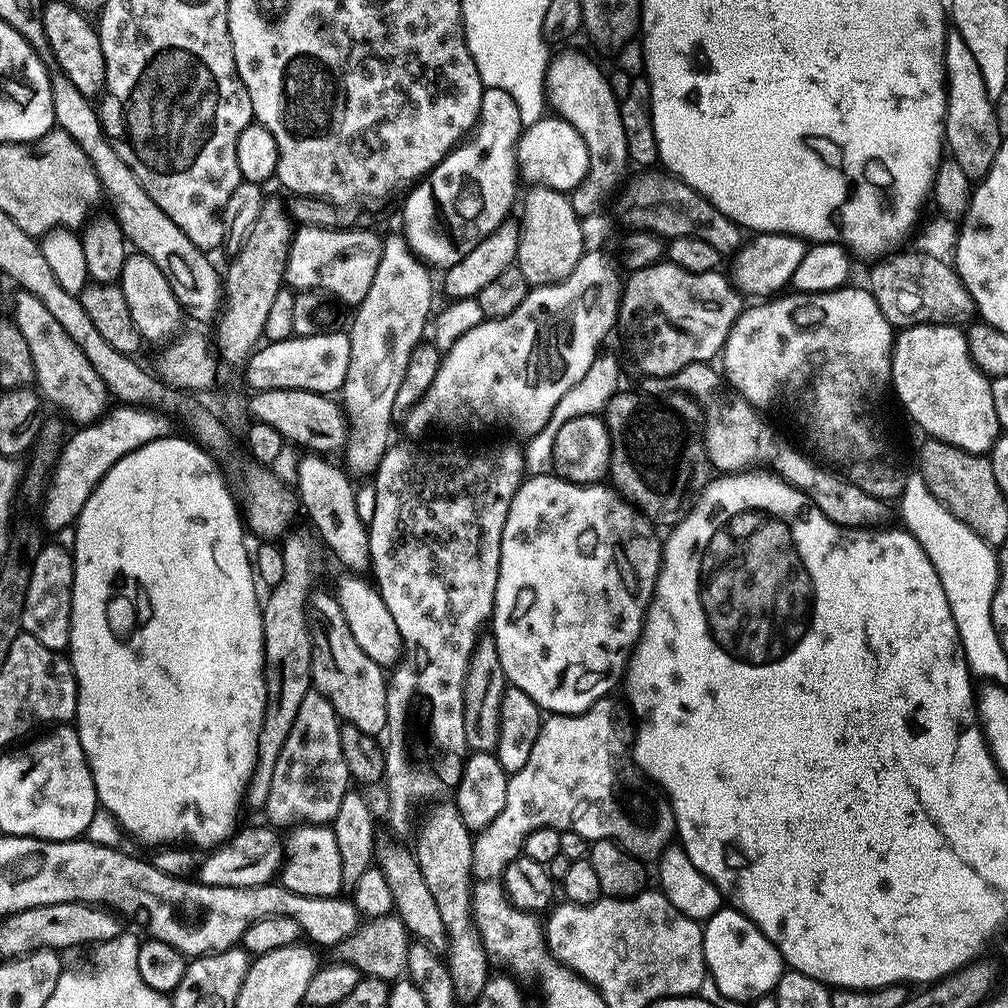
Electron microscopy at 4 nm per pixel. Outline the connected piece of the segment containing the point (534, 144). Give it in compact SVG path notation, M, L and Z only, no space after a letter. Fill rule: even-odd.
M552 114L538 122L527 125L521 131L516 143L516 167L521 181L541 188L553 188L565 194L571 194L586 178L588 152L586 143L568 121Z

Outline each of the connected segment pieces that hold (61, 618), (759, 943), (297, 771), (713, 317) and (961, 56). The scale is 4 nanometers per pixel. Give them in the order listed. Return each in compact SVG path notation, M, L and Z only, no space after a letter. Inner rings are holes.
M45 543L38 558L34 558L30 570L30 586L26 586L26 606L22 606L21 629L29 632L42 646L64 652L70 638L70 610L72 609L72 587L74 566L71 551L60 544Z
M721 907L720 911L715 912L709 920L703 921L702 927L704 930L704 967L711 983L716 984L722 994L735 1000L755 1002L758 998L775 993L776 983L786 971L785 962L779 950L774 946L774 942L770 942L770 938L766 938L766 934L762 934L762 930L754 926L754 922L750 922L750 918L746 918L739 908Z
M315 688L308 691L306 697L298 708L294 725L291 726L290 734L283 743L282 752L275 762L273 781L270 782L270 791L267 800L262 806L266 812L267 823L271 827L292 828L304 824L330 824L338 814L338 807L342 804L342 798L349 791L352 779L346 768L346 760L342 755L340 736L340 720L333 710L333 706L321 692Z
M661 262L639 268L623 281L618 320L628 331L628 356L644 371L645 377L669 376L694 362L715 361L715 356L717 359L723 353L726 338L746 304L731 279L722 273L717 270L694 274L690 270L682 270L682 266Z
M949 31L944 51L944 69L948 79L948 105L944 119L944 143L950 158L962 166L966 178L974 182L983 180L985 174L994 166L994 158L998 158L998 150L1002 139L1000 118L997 105L986 90L986 81L982 78L982 66L974 58L962 34Z

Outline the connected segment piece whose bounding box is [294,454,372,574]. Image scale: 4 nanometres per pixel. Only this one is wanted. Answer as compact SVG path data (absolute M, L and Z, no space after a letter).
M306 454L300 459L294 481L298 493L298 504L306 515L312 519L318 535L324 544L336 555L336 560L349 573L364 574L369 571L370 542L368 541L368 524L360 517L360 508L356 505L356 492L352 489L353 477L339 463L331 464L331 459L320 454Z

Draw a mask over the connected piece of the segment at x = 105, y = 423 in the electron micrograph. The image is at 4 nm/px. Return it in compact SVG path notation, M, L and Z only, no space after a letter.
M139 406L114 408L99 420L77 427L77 432L65 439L64 449L50 470L48 486L44 489L44 498L38 509L39 519L45 529L49 528L52 532L71 529L82 514L82 506L86 506L90 494L110 470L110 466L114 466L114 462L152 440L169 435L167 415L157 415L155 411Z

